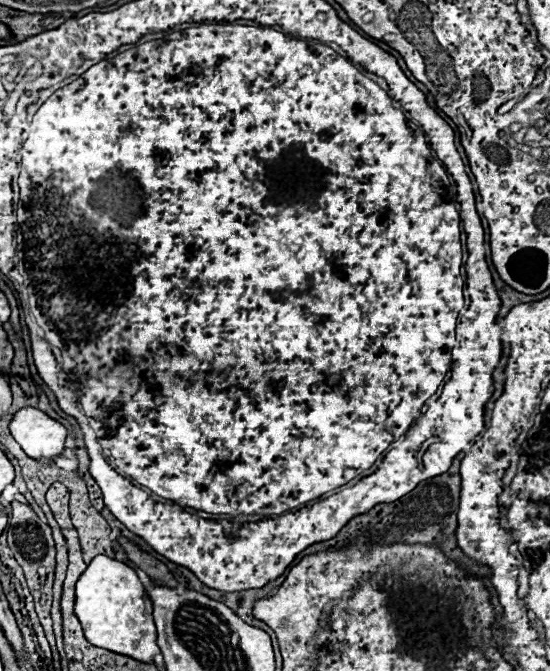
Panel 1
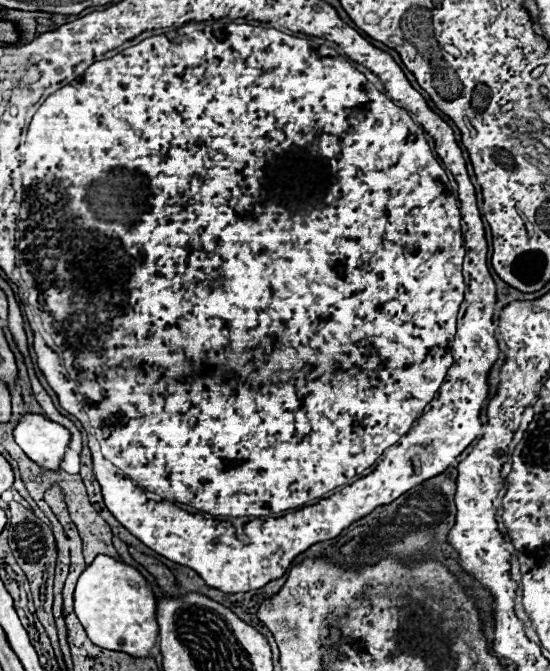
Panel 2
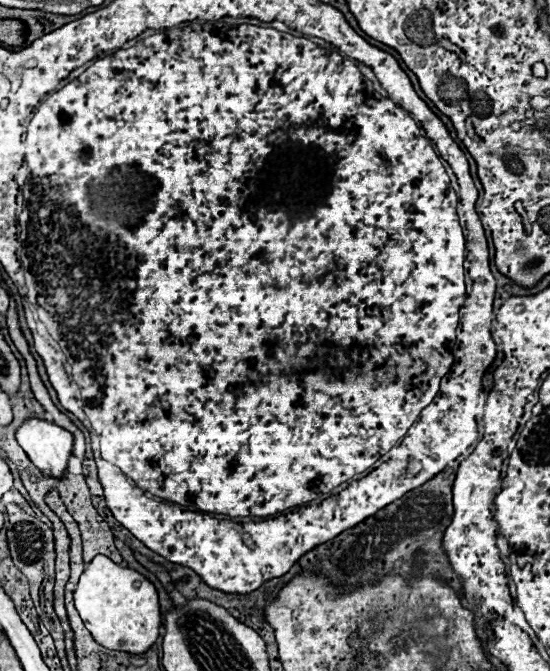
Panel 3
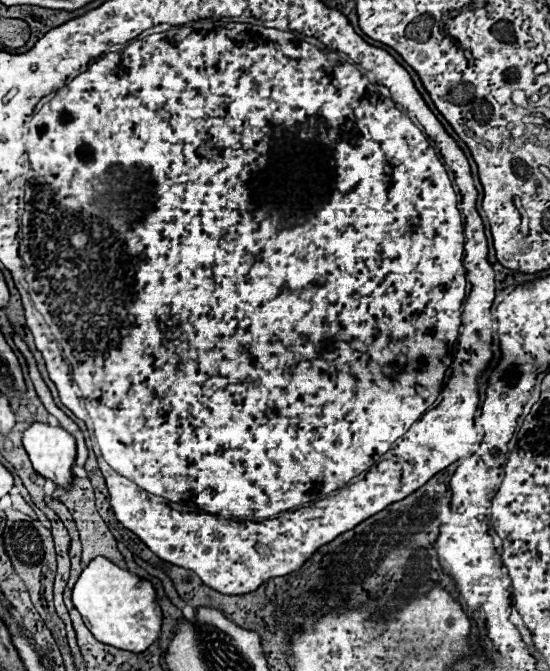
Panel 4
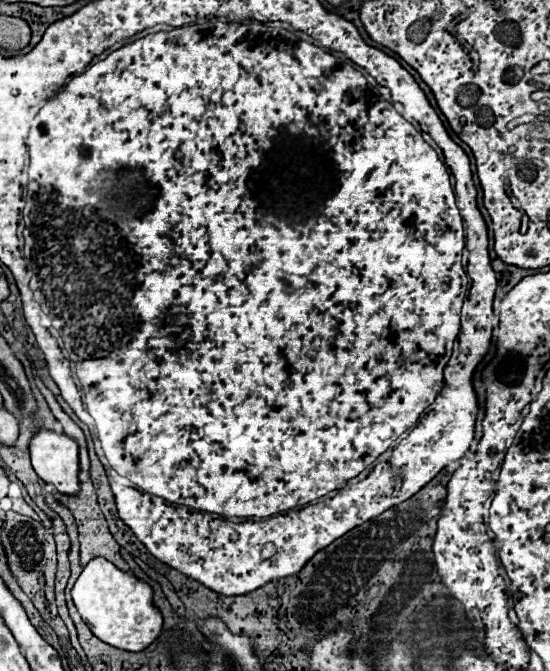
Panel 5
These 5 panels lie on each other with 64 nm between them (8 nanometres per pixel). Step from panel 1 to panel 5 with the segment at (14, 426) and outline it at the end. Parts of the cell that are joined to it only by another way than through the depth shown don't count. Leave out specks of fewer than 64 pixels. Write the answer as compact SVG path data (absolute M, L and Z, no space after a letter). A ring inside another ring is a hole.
M40 430L30 442L30 456L36 474L60 494L76 496L80 492L78 444L72 438Z

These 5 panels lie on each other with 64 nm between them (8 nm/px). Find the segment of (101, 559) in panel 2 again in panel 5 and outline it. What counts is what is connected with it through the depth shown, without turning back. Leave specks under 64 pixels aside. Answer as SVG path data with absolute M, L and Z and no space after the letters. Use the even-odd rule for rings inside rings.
M94 558L82 570L72 588L72 600L90 630L102 642L108 642L120 650L140 652L162 634L162 614L152 602L152 588L146 582L118 570L104 558Z

